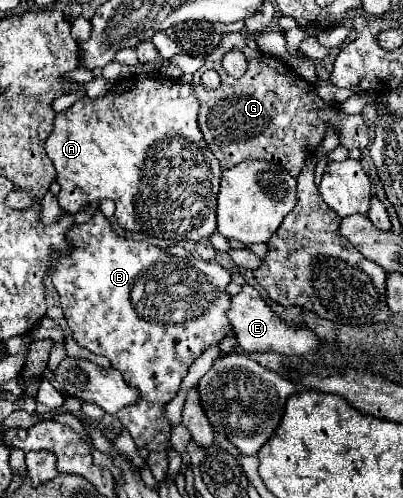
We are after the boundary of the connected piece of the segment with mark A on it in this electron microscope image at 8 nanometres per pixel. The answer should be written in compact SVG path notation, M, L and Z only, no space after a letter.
M133 74L129 78L123 78L121 82L117 82L105 96L101 98L79 98L75 100L75 104L71 108L67 108L65 112L55 116L53 122L53 130L45 142L45 152L51 158L55 170L57 170L57 182L61 186L57 200L59 206L69 212L81 212L85 210L85 204L91 202L101 202L105 198L113 200L117 210L115 210L115 218L121 224L121 228L125 228L127 232L143 232L155 238L165 238L165 240L173 240L173 242L181 242L181 240L191 240L191 242L199 242L203 238L209 238L215 230L217 230L217 218L215 218L215 202L217 202L217 192L219 192L219 180L221 180L221 164L219 160L213 156L213 152L209 150L207 142L203 140L203 134L199 130L197 124L197 114L199 114L199 100L193 94L193 84L185 84L181 80L171 80L167 76L161 74Z

